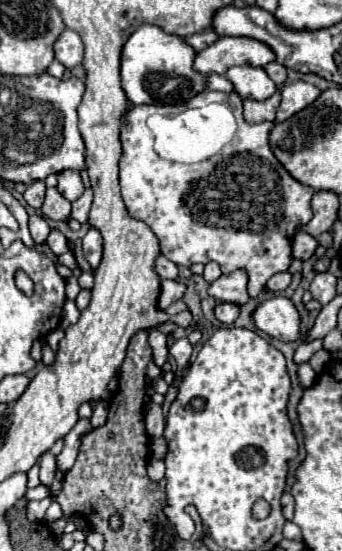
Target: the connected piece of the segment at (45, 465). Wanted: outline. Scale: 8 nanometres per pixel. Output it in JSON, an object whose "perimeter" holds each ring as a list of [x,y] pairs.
{"perimeter":[[[45,452],[41,456],[41,460],[39,460],[39,466],[41,466],[41,474],[39,474],[41,482],[43,484],[51,484],[53,478],[55,478],[55,474],[57,474],[57,470],[59,470],[57,468],[57,456],[51,454],[51,452]]]}

